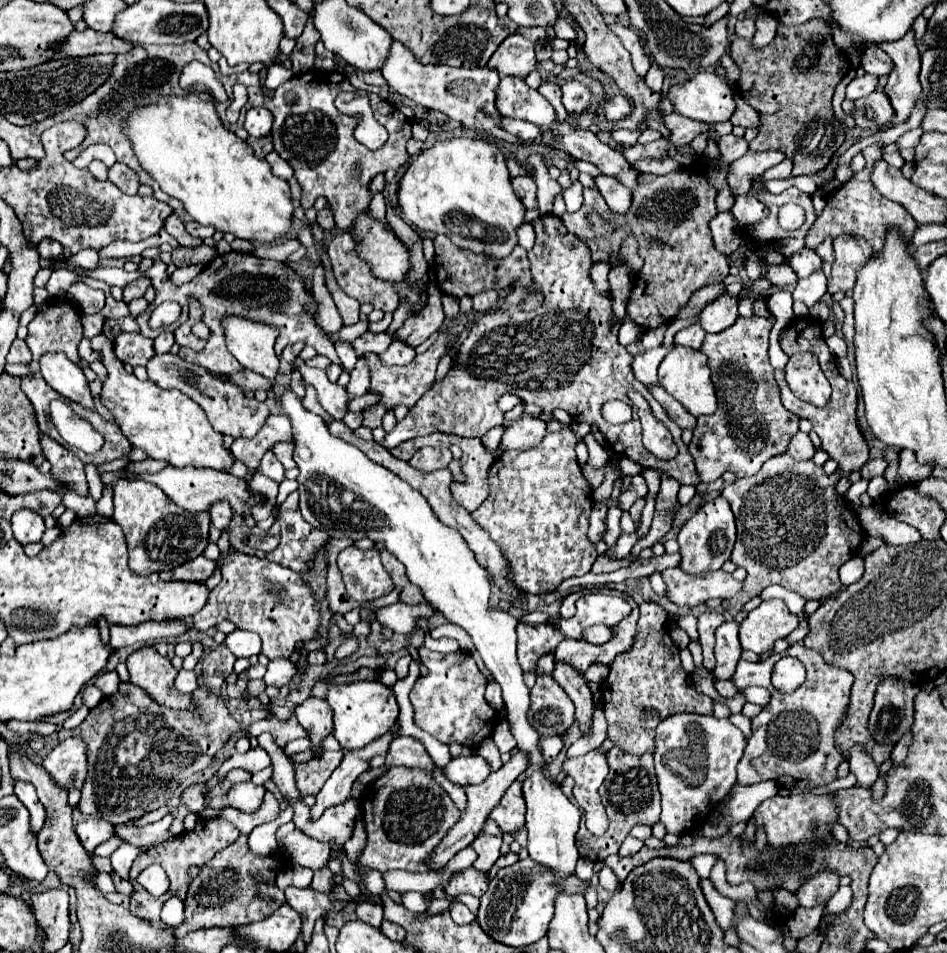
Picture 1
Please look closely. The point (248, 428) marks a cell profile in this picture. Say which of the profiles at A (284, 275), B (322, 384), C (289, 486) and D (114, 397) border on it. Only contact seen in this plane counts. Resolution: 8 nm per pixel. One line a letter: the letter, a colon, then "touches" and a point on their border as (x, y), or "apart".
A: touches (191, 363)
B: apart
C: apart
D: touches (192, 401)

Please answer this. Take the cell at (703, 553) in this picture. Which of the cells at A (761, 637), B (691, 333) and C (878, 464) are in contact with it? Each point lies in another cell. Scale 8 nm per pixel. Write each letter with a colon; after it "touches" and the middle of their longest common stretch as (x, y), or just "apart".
A: apart
B: apart
C: apart

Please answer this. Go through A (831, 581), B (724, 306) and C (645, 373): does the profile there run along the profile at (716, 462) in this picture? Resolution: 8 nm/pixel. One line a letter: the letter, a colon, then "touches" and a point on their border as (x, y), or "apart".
A: touches (762, 465)
B: touches (724, 330)
C: apart

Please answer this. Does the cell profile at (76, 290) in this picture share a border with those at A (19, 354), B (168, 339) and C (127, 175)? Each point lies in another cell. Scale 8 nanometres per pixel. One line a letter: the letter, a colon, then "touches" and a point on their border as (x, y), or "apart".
A: apart
B: apart
C: apart

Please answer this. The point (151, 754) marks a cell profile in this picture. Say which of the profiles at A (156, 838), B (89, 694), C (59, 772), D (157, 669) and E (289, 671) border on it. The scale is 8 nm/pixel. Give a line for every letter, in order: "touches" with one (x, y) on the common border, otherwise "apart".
A: touches (123, 823)
B: touches (98, 703)
C: touches (85, 748)
D: touches (165, 705)
E: apart

